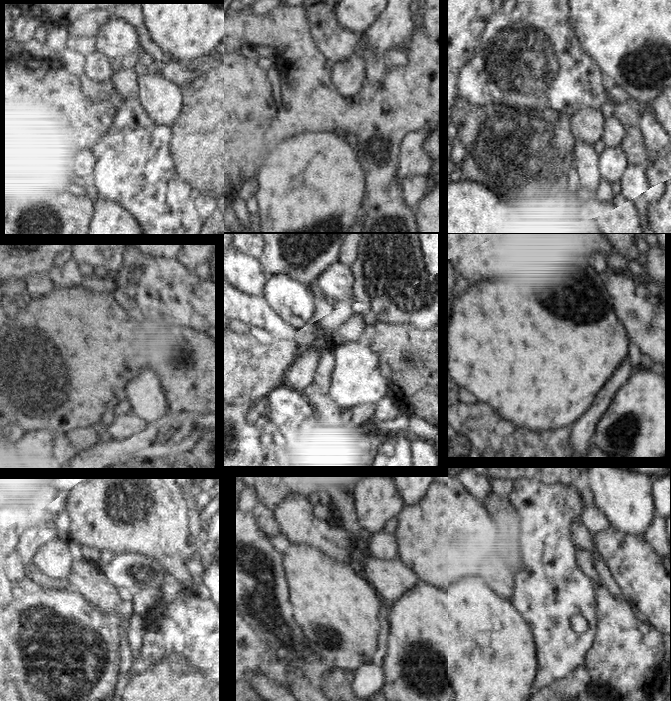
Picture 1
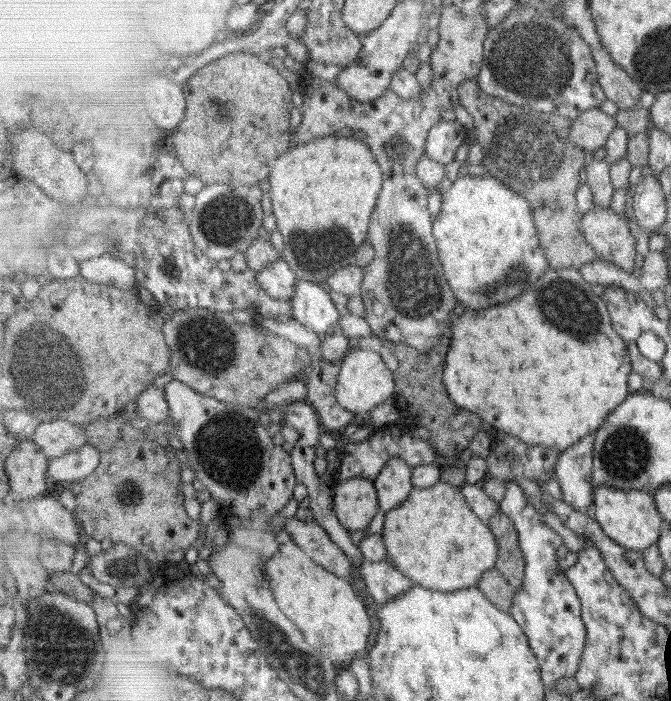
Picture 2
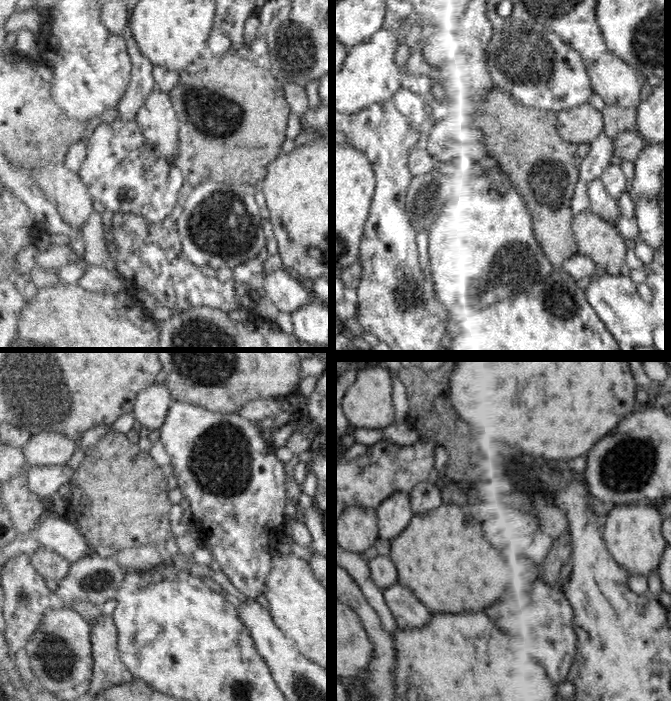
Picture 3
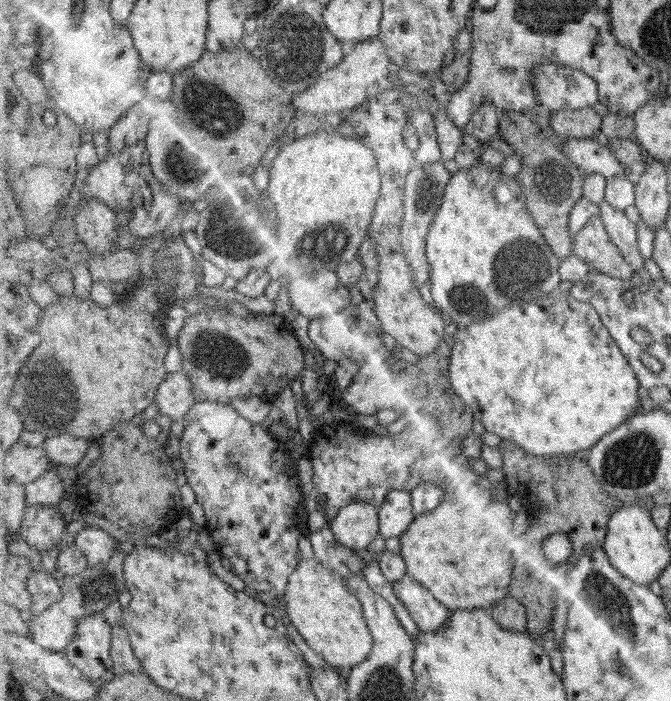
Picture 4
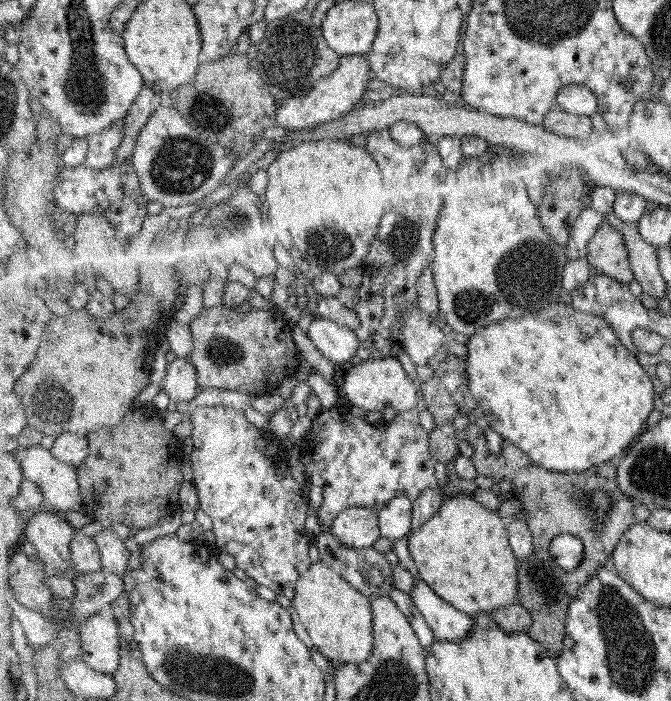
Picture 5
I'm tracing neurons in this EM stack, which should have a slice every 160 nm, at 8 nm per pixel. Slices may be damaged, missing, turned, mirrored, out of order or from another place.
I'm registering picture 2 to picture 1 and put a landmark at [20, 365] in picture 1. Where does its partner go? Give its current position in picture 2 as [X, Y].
[37, 350]

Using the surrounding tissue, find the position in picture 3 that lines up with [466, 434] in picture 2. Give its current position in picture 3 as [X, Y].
[470, 451]

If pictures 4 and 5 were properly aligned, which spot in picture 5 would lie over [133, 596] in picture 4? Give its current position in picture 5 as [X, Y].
[134, 591]

